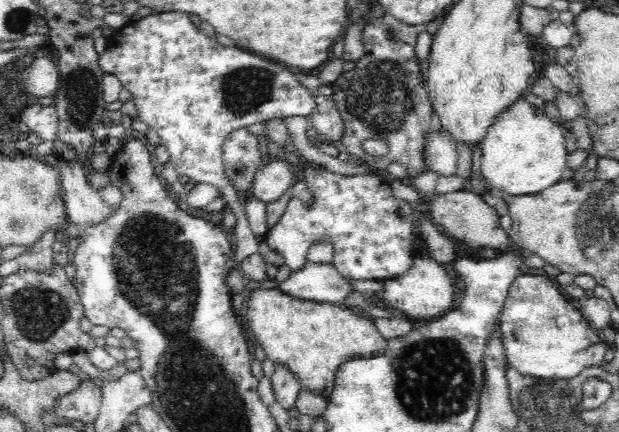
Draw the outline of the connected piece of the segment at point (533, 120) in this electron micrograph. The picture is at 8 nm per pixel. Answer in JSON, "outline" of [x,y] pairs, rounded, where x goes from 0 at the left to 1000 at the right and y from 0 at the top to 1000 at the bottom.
{"outline":[[[835,229],[803,269],[775,329],[777,394],[798,438],[829,454],[864,449],[900,426],[914,389],[919,352],[913,340],[908,294],[890,280],[880,257]]]}

